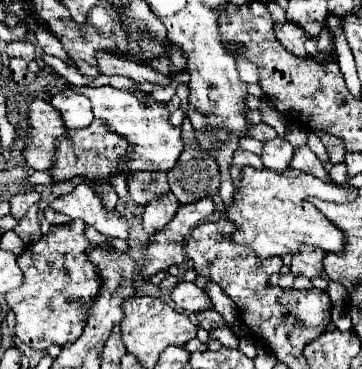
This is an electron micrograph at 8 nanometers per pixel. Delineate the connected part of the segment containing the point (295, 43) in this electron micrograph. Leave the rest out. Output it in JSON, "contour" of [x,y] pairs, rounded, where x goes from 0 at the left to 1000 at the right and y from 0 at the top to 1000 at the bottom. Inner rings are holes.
{"contour":[[[809,60],[760,65],[760,92],[798,141],[809,141],[815,152],[831,152],[831,157],[848,152],[843,125],[837,125],[848,108],[848,92],[820,65],[809,65]]]}

